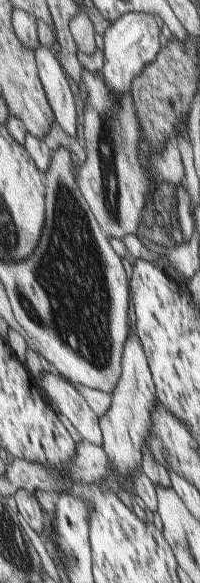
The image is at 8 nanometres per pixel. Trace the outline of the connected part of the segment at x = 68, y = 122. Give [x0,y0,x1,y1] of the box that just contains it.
[35,46,78,138]

